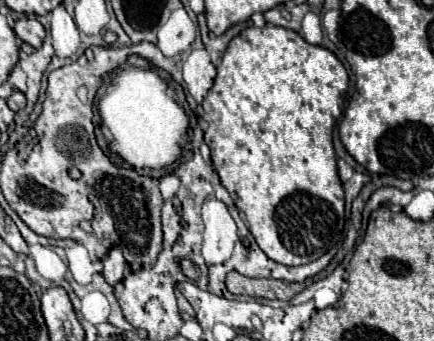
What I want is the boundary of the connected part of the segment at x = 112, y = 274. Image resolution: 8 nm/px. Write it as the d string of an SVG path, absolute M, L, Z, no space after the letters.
M112 248L106 258L102 260L104 264L104 270L102 270L102 276L104 280L110 284L110 286L116 286L122 276L124 276L124 268L126 268L126 260L122 258L122 250L120 248Z

